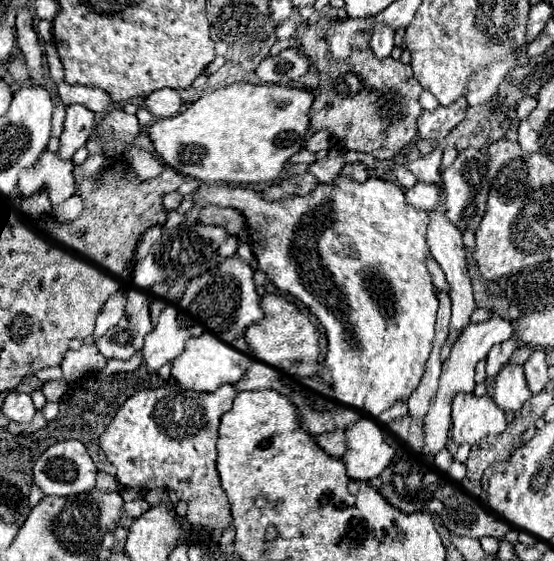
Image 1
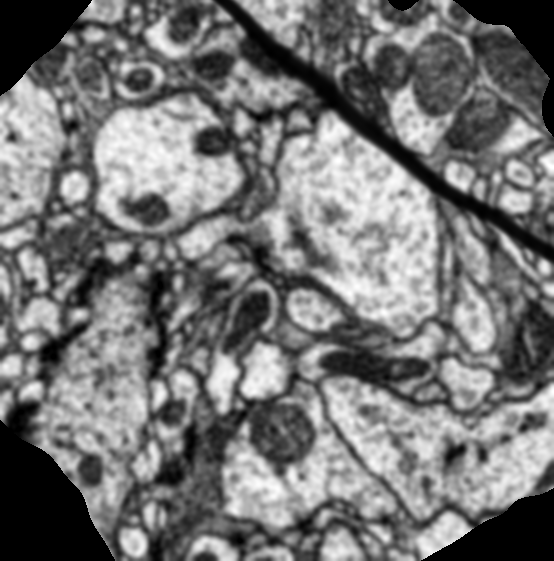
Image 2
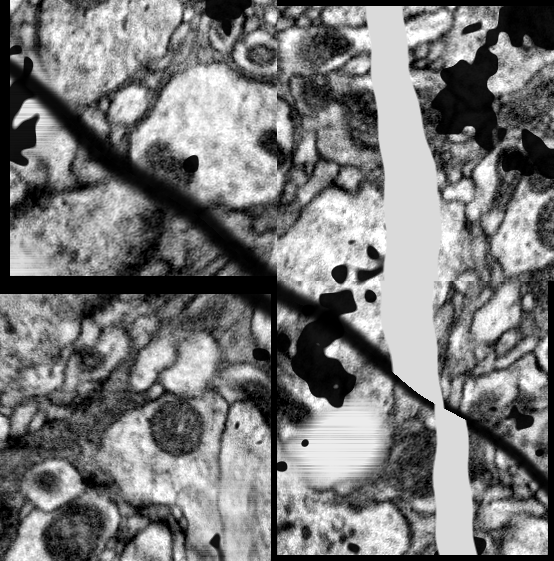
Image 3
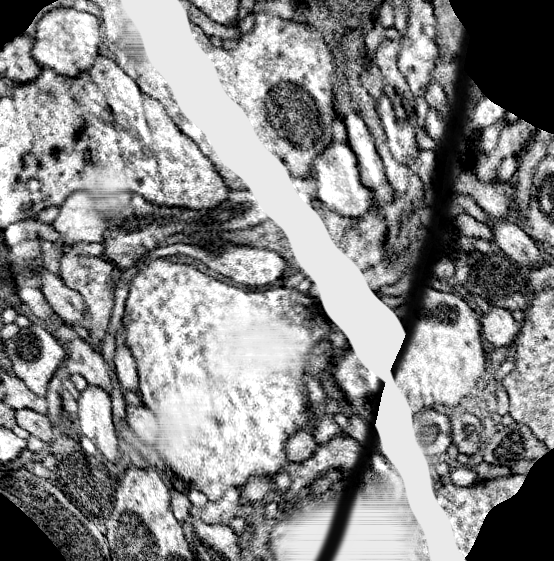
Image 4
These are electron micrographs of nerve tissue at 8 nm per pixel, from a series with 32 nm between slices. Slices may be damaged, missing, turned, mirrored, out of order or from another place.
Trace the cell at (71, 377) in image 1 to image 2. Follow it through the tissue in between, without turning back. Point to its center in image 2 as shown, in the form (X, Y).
(147, 466)

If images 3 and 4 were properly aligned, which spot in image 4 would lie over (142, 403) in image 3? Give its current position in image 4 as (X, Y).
(335, 110)

